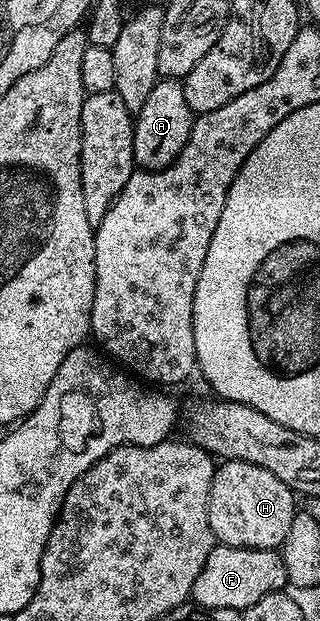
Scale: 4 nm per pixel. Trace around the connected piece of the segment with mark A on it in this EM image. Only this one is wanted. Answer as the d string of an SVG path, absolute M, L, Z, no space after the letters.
M177 78L158 79L155 90L151 90L147 102L143 102L143 110L135 113L133 122L133 163L138 169L147 172L158 172L183 150L187 138L193 129L195 114L187 106L185 85Z

